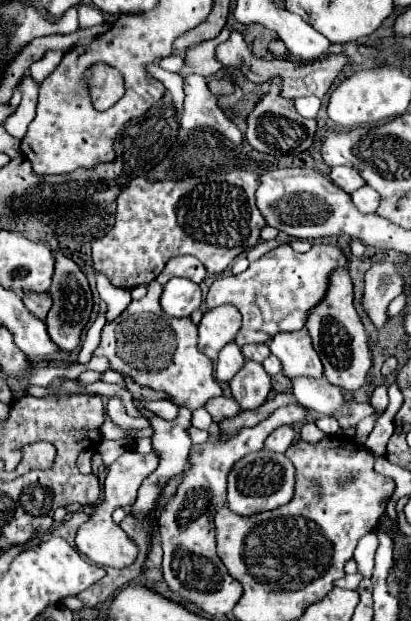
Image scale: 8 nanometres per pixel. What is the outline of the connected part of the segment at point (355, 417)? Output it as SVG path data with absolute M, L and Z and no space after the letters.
M351 402L349 404L351 413L348 416L338 414L335 416L341 424L341 428L351 428L351 426L357 426L365 416L371 416L373 414L373 406L369 402L363 402L363 404L357 404L357 402Z

